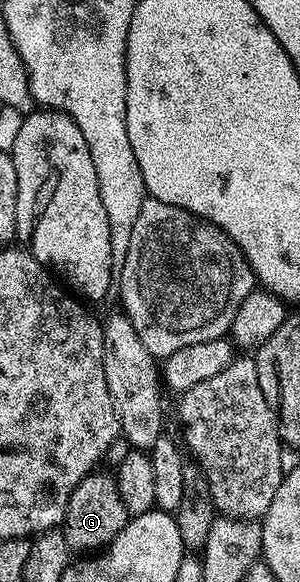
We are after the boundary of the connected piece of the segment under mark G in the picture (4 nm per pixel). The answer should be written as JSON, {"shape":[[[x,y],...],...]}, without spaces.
{"shape":[[[93,470],[89,472],[86,478],[82,478],[82,482],[78,482],[78,486],[74,486],[74,494],[70,494],[70,502],[66,505],[66,514],[62,521],[62,533],[66,540],[66,546],[69,547],[72,554],[99,553],[107,548],[110,541],[128,525],[130,517],[122,502],[122,494],[118,494],[115,475],[108,473],[107,476],[106,473],[100,471]]]}

